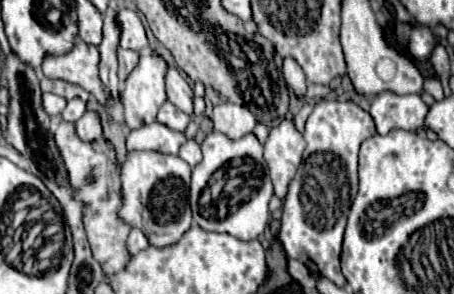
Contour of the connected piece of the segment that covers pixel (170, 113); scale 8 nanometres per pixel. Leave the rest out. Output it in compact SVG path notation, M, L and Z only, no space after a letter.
M169 101L159 109L157 121L163 123L163 125L167 125L167 127L171 127L171 129L175 129L175 131L181 131L181 133L189 125L189 117L183 111L179 111L177 107L173 107L173 103L169 103Z

